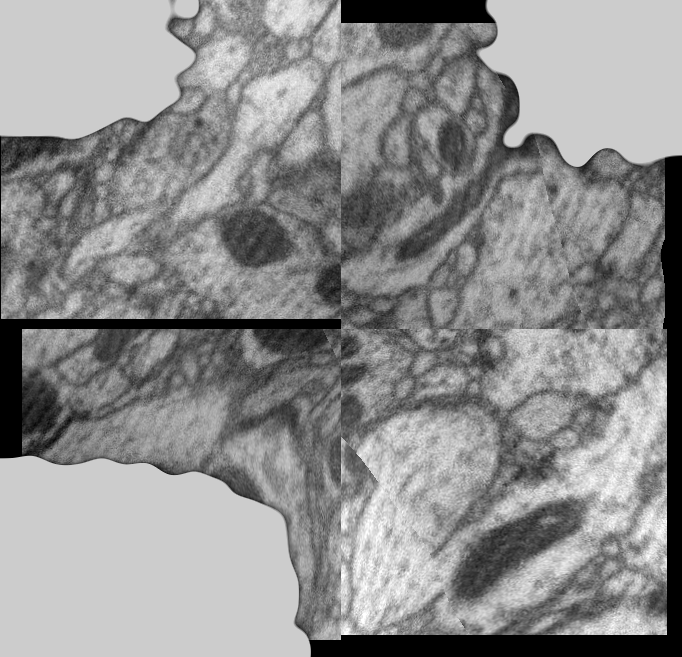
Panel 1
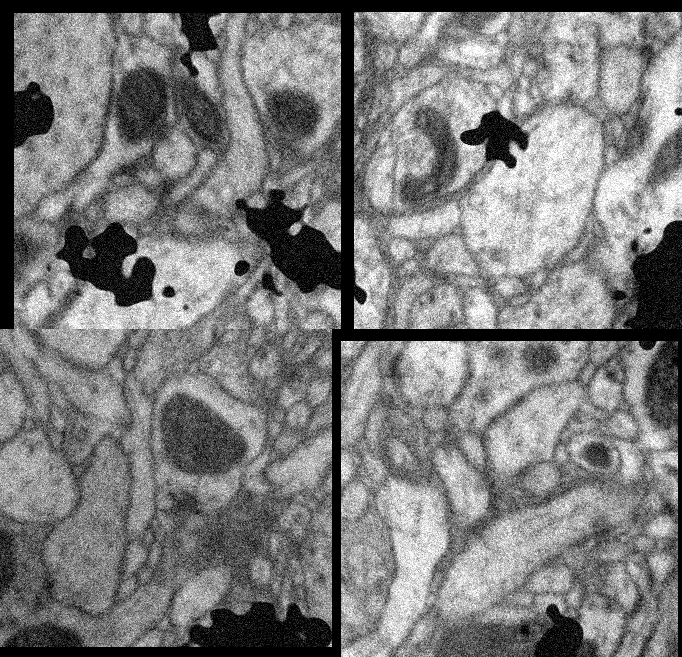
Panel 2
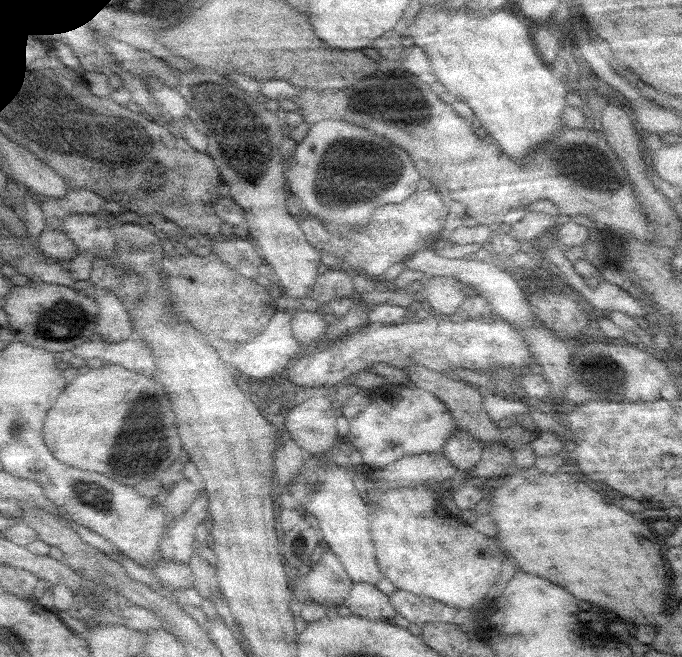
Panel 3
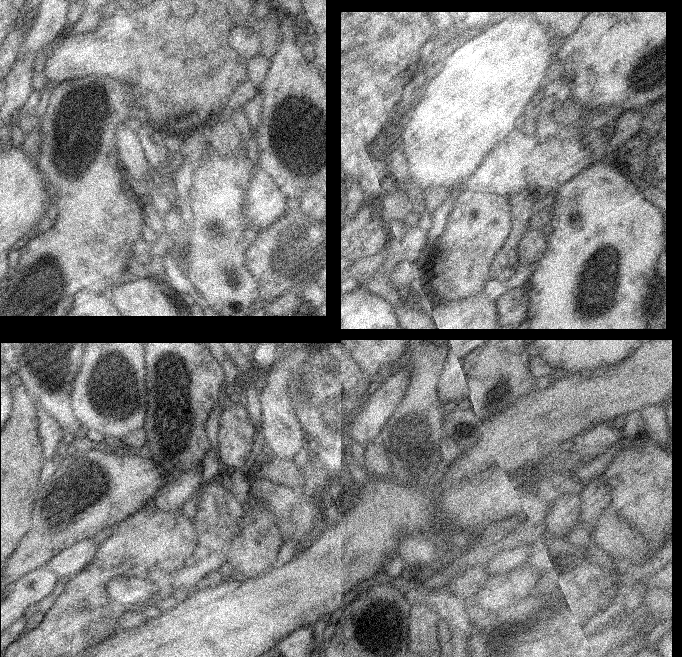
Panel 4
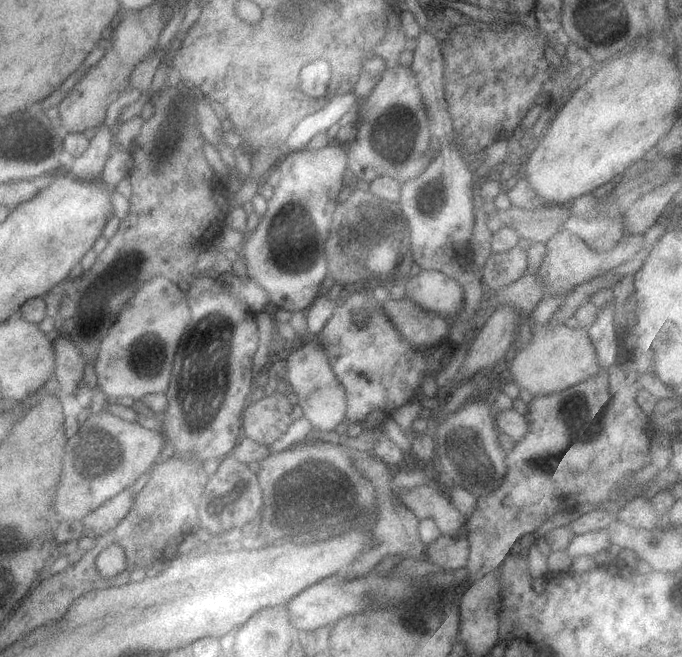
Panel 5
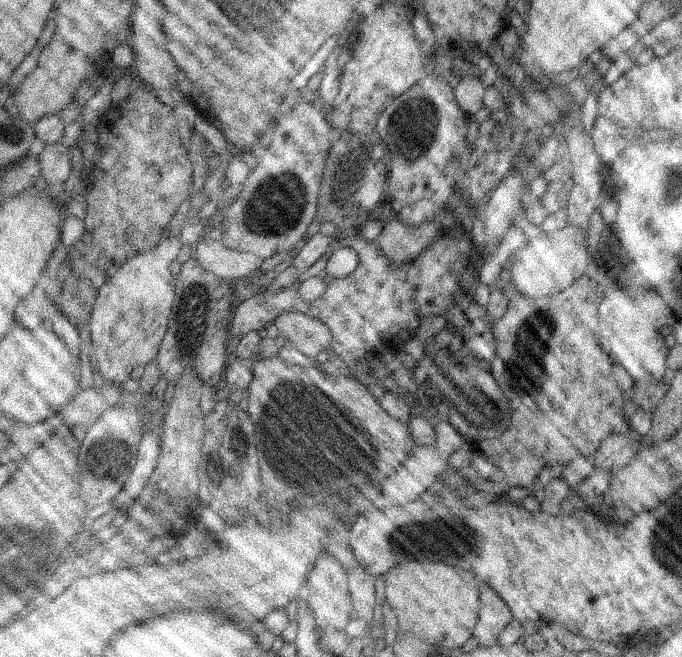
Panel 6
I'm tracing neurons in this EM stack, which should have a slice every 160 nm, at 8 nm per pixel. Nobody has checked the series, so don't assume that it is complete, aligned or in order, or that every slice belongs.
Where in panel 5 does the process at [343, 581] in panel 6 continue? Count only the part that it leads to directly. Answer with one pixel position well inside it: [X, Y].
[263, 644]

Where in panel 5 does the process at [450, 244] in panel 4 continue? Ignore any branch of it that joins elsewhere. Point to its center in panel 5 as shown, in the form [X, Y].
[569, 262]

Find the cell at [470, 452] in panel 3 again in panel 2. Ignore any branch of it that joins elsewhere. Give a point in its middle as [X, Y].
[439, 307]

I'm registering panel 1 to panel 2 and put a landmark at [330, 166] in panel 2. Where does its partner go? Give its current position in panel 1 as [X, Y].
[292, 376]

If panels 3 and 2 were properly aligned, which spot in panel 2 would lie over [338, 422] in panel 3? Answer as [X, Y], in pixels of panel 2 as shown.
[453, 422]

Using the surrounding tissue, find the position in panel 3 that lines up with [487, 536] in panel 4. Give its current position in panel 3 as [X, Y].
[211, 550]

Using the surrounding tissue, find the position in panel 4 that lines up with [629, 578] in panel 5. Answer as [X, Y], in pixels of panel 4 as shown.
[565, 552]

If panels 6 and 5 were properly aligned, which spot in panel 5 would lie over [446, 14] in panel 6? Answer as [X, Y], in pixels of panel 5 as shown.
[478, 103]

